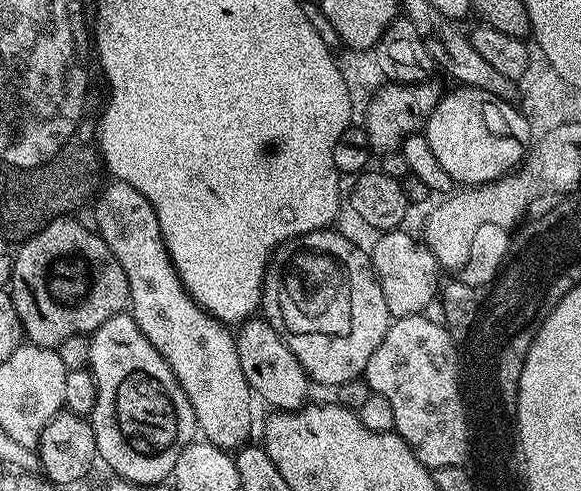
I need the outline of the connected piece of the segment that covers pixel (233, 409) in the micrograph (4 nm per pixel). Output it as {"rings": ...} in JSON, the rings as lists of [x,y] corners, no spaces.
{"rings":[[[107,156],[99,157],[99,177],[91,185],[94,205],[99,210],[95,227],[98,236],[112,251],[118,265],[125,271],[129,283],[129,315],[137,323],[141,335],[153,343],[153,347],[169,363],[181,391],[189,399],[195,412],[198,432],[219,449],[234,451],[248,442],[251,433],[251,401],[253,394],[241,371],[241,359],[237,359],[237,347],[230,328],[211,317],[195,302],[179,279],[179,273],[172,266],[171,257],[164,245],[163,233],[157,223],[155,209],[135,187],[124,180],[114,180],[109,171],[111,160]]]}

